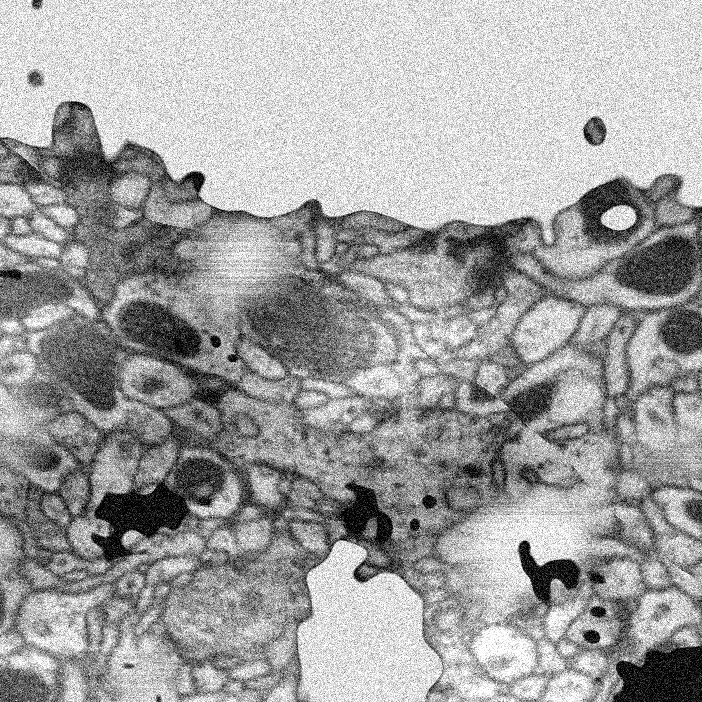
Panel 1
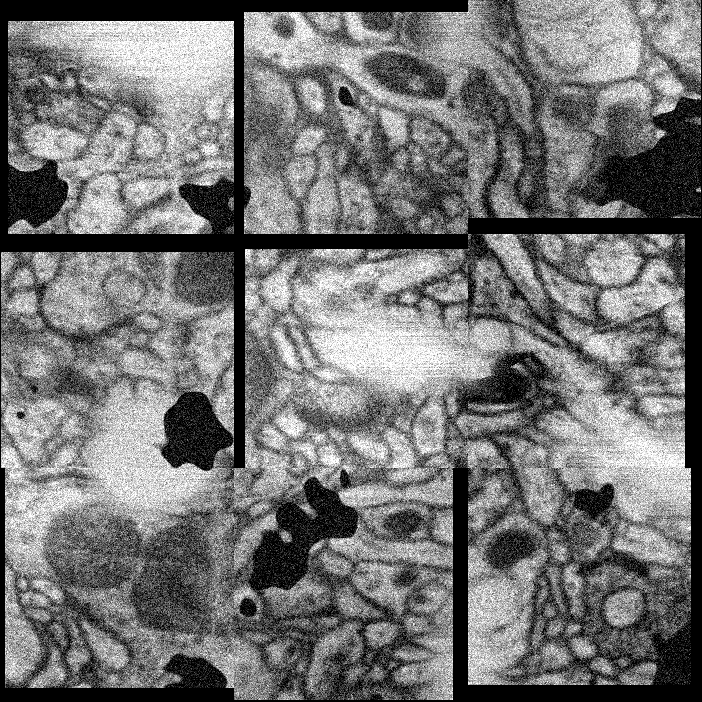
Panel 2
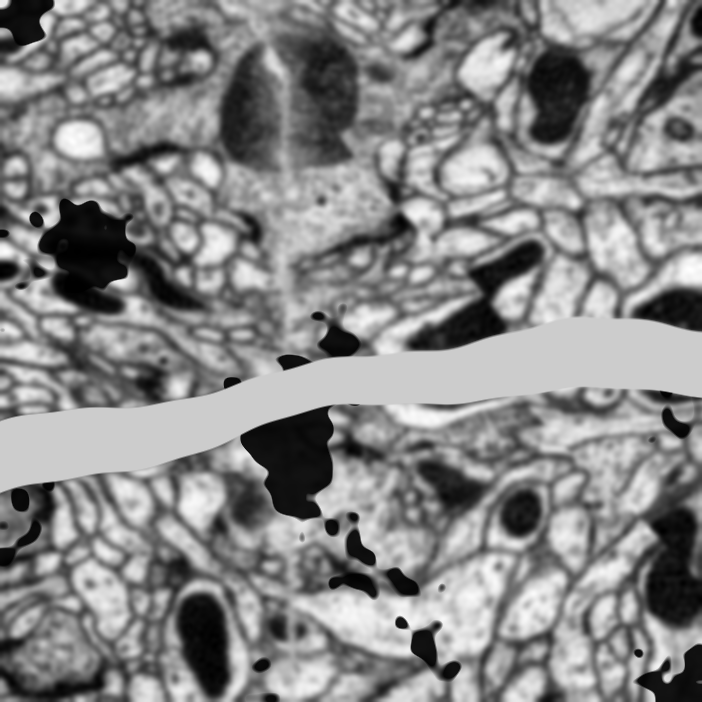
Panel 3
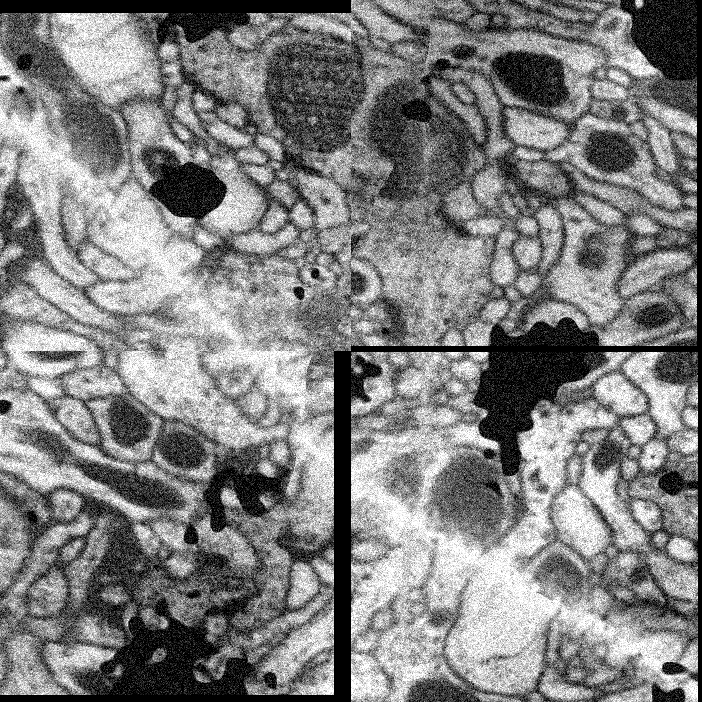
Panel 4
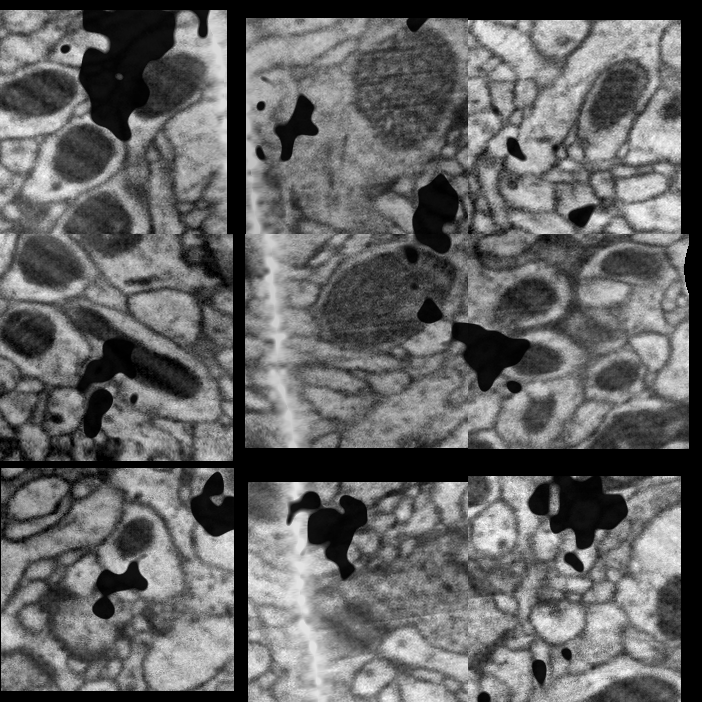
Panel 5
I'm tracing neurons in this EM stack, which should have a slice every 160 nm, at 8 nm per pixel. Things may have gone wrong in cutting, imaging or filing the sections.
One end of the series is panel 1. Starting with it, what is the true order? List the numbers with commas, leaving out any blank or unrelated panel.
1, 5, 4, 2, 3

